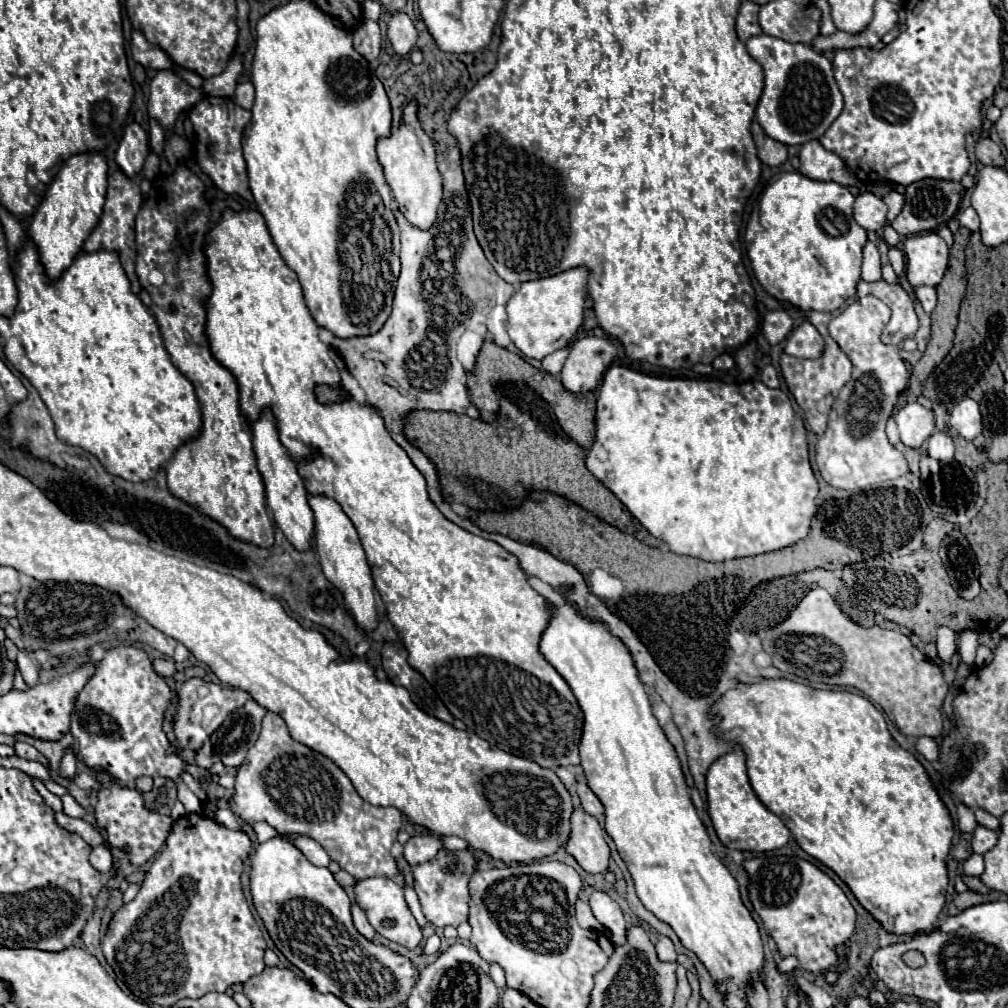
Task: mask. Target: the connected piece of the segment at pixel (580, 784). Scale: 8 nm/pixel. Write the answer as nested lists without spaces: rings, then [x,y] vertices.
[[[578,775],[576,777],[576,795],[580,797],[580,805],[582,805],[582,809],[588,815],[594,815],[594,817],[600,817],[600,815],[604,814],[604,805],[600,803],[600,799],[590,791],[590,787],[586,785],[586,779],[584,779],[584,775]]]

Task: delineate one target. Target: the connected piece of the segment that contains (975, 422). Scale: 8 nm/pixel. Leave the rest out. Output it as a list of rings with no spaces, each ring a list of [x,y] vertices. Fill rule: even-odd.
[[[962,399],[950,413],[950,425],[968,441],[982,433],[982,417],[974,399]]]

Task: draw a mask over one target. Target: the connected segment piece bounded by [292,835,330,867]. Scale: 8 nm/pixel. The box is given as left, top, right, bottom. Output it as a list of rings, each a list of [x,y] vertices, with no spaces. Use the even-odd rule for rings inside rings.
[[[296,835],[296,837],[292,839],[292,843],[294,843],[314,865],[318,865],[318,867],[328,867],[330,857],[328,857],[328,853],[322,849],[320,843],[316,843],[316,841],[310,839],[310,837],[302,837],[302,835]]]

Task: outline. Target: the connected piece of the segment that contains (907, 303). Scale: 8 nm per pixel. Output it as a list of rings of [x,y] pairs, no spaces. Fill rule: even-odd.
[[[860,281],[858,295],[874,295],[874,297],[882,299],[892,309],[892,317],[890,317],[888,325],[884,327],[882,343],[898,345],[906,337],[916,333],[918,317],[914,313],[914,303],[912,303],[910,295],[898,283],[890,285],[886,281],[876,281],[876,283]]]

